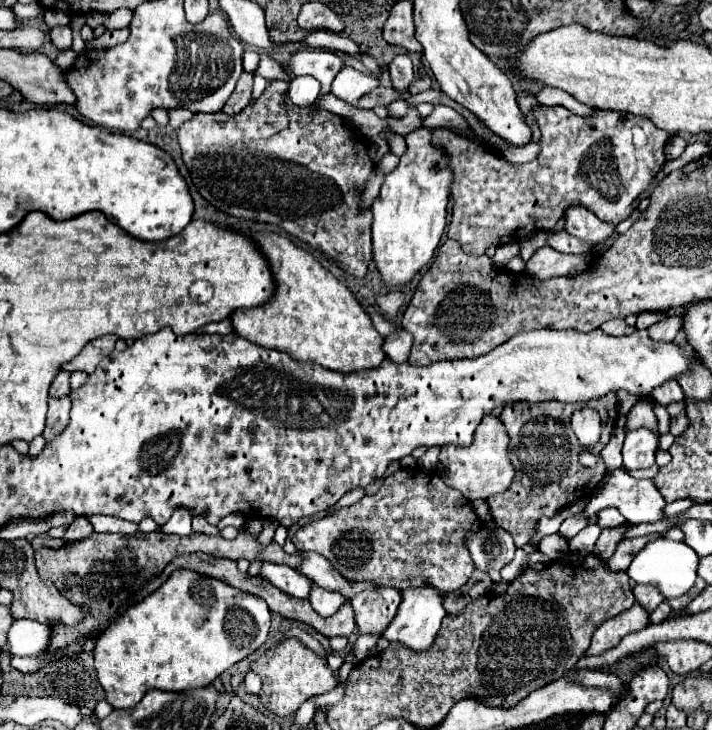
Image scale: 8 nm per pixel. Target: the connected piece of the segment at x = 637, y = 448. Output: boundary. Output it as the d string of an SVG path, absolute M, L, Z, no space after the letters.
M634 429L626 433L622 455L626 469L642 469L650 467L656 457L658 437L650 429Z

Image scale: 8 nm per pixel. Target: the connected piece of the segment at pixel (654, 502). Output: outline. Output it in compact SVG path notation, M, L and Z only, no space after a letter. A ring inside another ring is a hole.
M614 469L606 475L604 483L600 483L600 487L596 489L596 493L592 495L590 503L584 509L584 517L586 519L594 519L594 515L604 509L604 507L616 507L630 523L644 523L644 521L658 521L664 517L662 509L664 509L664 499L662 495L656 491L654 483L650 479L646 481L636 481L632 479L626 471L622 469Z

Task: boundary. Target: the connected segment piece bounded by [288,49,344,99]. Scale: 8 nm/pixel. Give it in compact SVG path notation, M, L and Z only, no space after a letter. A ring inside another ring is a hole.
M298 49L290 59L288 67L294 75L312 75L318 79L321 85L321 92L318 99L330 92L330 83L336 77L336 73L344 67L342 59L324 49Z

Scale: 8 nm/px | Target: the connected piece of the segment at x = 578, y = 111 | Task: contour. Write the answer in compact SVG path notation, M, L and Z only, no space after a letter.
M540 89L536 99L540 105L562 105L568 111L572 111L574 115L592 115L594 113L594 109L578 103L576 99L572 99L572 95L560 91L560 89Z

